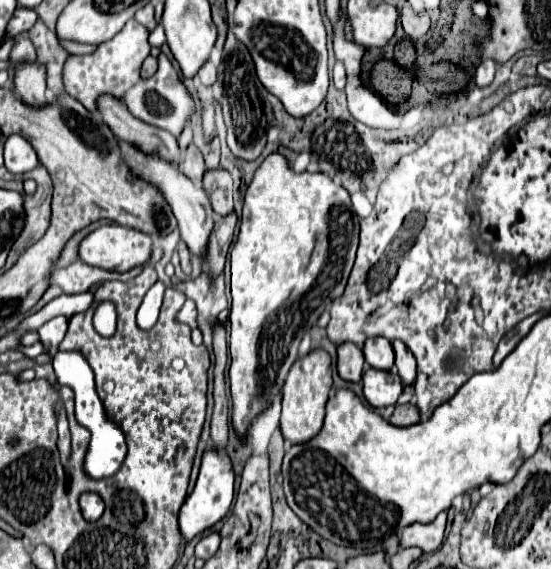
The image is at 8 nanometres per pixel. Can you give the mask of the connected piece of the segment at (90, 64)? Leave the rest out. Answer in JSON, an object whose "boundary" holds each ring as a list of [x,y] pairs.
{"boundary":[[[132,18],[130,22],[126,22],[122,32],[118,32],[110,42],[100,44],[92,54],[82,54],[82,56],[70,54],[66,58],[64,70],[62,70],[64,90],[90,112],[96,112],[96,100],[102,94],[110,94],[110,96],[122,100],[126,90],[130,90],[140,80],[142,62],[150,54],[148,34],[150,32]]]}

